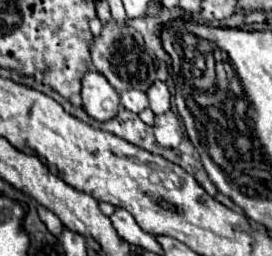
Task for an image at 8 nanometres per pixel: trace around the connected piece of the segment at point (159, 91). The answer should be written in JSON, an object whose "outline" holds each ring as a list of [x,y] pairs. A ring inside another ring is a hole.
{"outline":[[[155,81],[151,85],[151,89],[147,91],[147,97],[149,97],[149,109],[155,113],[155,115],[161,115],[165,111],[169,111],[169,99],[171,99],[171,93],[169,93],[169,87],[163,83],[163,81]]]}

